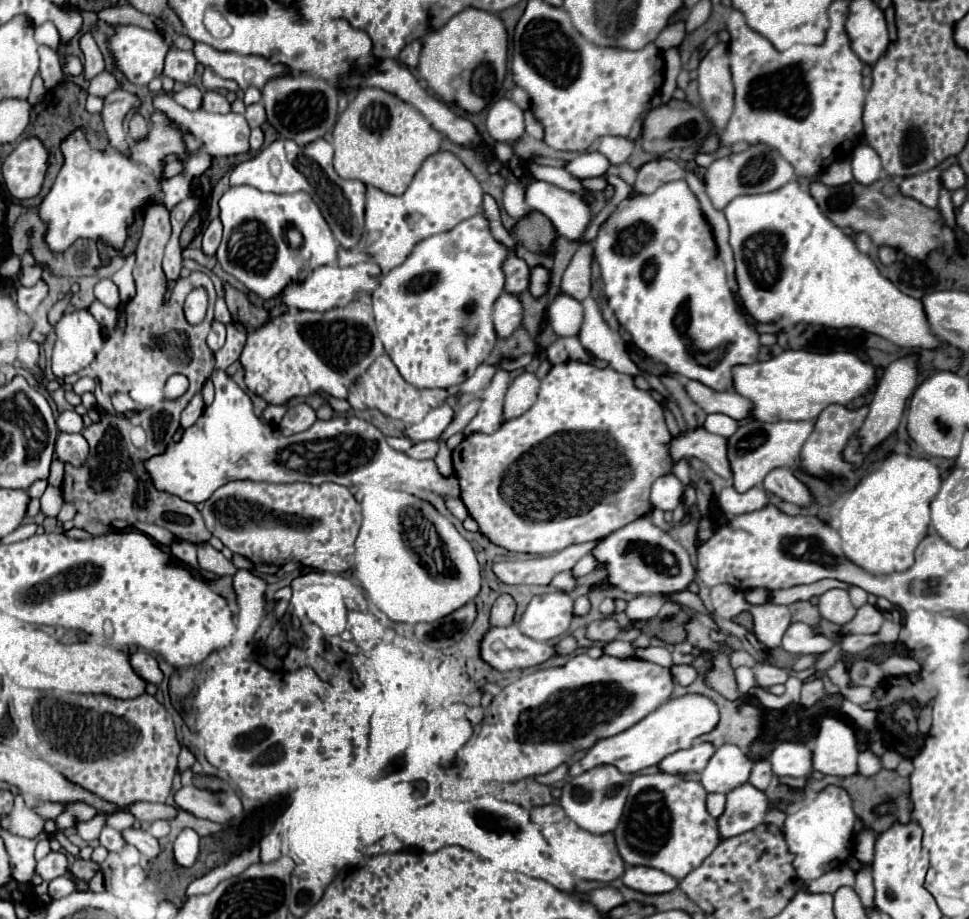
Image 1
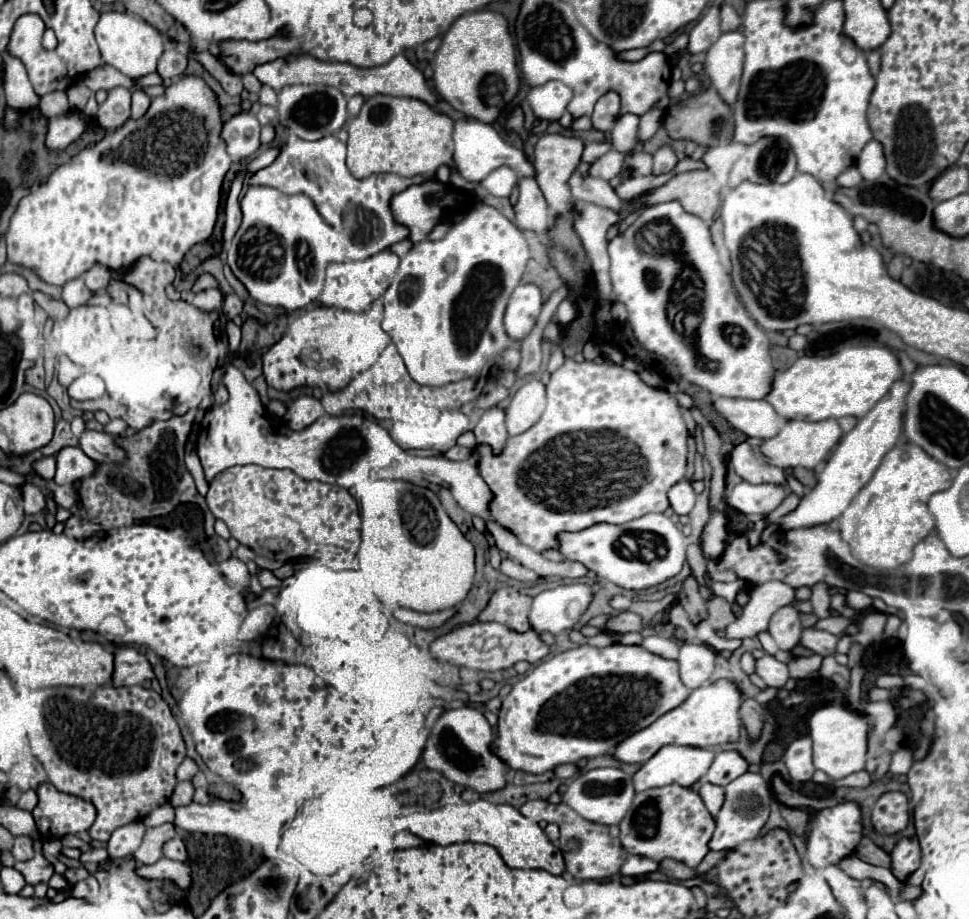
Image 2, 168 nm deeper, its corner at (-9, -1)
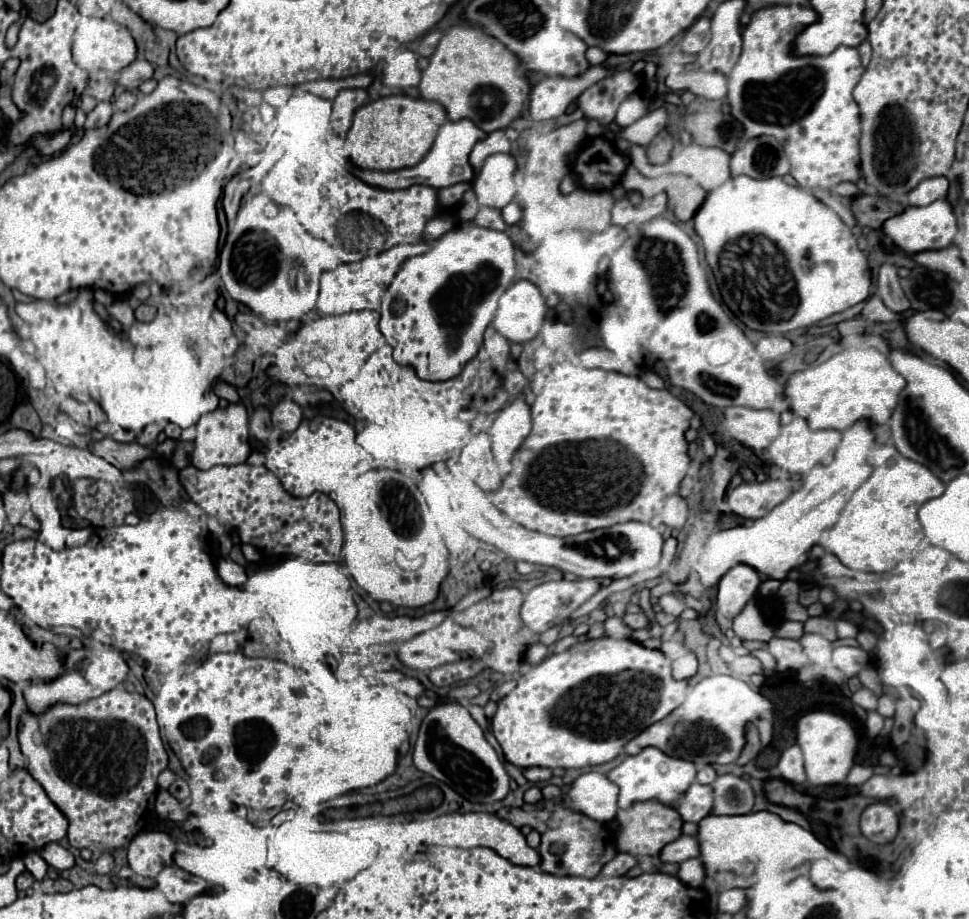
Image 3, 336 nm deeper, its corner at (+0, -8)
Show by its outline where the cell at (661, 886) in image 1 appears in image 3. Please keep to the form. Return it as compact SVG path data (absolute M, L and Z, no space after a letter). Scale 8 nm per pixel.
M618 853L610 863L604 865L602 869L602 875L604 877L620 877L620 875L626 875L628 869L632 869L636 865L636 857L630 855L630 853Z

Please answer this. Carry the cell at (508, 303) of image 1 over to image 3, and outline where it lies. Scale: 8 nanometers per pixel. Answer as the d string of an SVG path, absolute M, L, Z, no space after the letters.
M516 281L500 297L492 327L510 343L526 343L538 335L546 311L540 289L530 281Z

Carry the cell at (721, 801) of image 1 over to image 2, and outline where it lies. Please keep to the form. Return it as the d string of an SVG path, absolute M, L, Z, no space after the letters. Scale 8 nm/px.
M703 782L703 784L699 786L699 796L701 796L705 808L707 808L713 816L717 816L717 812L721 810L721 804L723 804L723 800L725 800L725 790L723 790L721 786Z

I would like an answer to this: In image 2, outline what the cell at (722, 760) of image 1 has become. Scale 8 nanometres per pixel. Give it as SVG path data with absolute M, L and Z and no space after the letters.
M733 750L729 752L719 752L709 768L709 772L705 774L705 780L709 780L711 784L717 786L725 786L729 784L729 780L735 780L737 776L741 776L741 772L745 772L749 768L749 764Z

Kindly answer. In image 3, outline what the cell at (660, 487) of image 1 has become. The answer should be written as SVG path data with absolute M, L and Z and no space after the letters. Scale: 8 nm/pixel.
M670 495L664 501L662 509L662 521L672 529L682 529L688 519L688 503L680 495Z

